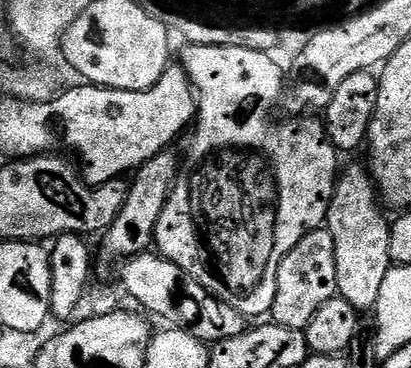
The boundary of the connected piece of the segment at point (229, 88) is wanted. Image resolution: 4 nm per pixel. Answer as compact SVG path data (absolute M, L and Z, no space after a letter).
M182 45L179 64L189 77L197 95L197 117L191 133L188 135L189 147L183 150L183 161L180 163L177 180L173 183L169 192L169 202L163 208L159 216L157 233L155 235L155 250L162 258L169 262L179 264L183 272L190 274L207 292L211 292L221 302L227 303L244 314L246 319L257 320L260 314L268 315L273 308L275 300L275 288L277 287L277 273L279 264L299 240L303 240L305 234L312 230L320 230L326 225L329 217L329 201L333 199L333 188L339 177L339 165L337 157L339 151L329 140L329 133L325 130L324 121L317 116L293 116L289 122L273 122L273 109L278 109L281 95L287 85L287 74L281 71L281 66L264 50L252 51L251 48L225 47L225 46L194 46Z

